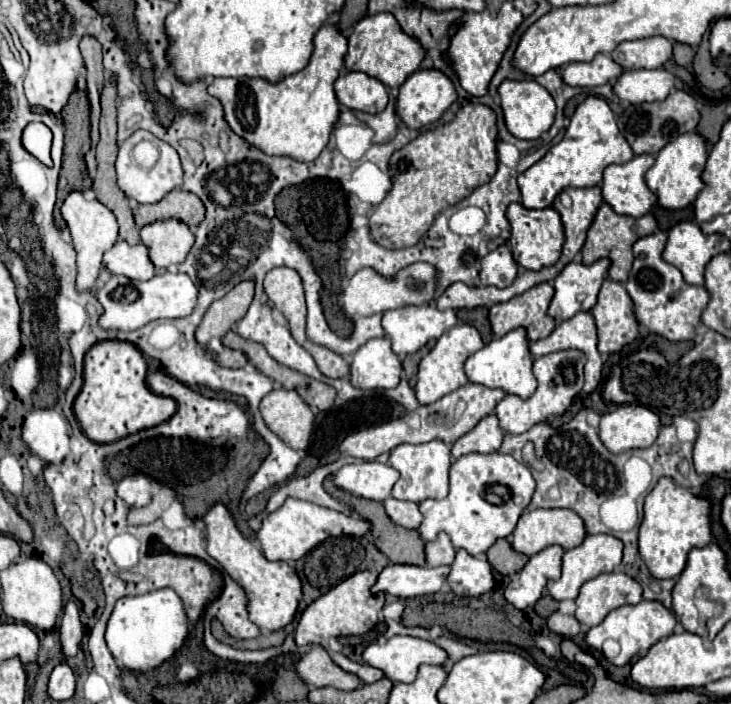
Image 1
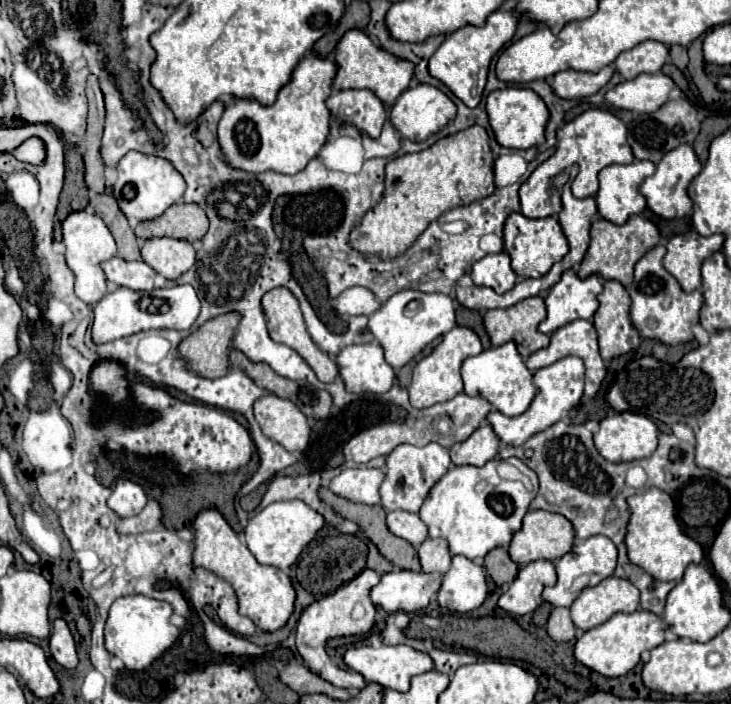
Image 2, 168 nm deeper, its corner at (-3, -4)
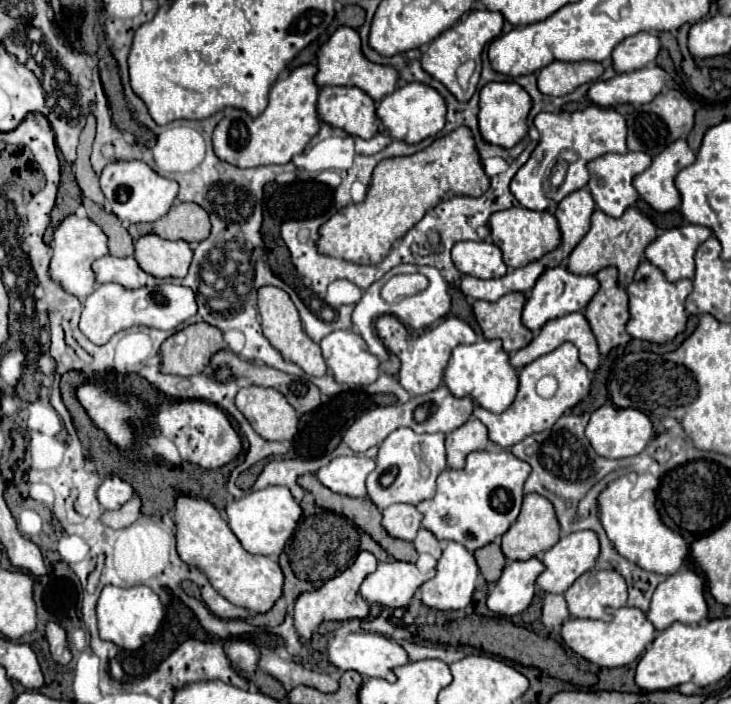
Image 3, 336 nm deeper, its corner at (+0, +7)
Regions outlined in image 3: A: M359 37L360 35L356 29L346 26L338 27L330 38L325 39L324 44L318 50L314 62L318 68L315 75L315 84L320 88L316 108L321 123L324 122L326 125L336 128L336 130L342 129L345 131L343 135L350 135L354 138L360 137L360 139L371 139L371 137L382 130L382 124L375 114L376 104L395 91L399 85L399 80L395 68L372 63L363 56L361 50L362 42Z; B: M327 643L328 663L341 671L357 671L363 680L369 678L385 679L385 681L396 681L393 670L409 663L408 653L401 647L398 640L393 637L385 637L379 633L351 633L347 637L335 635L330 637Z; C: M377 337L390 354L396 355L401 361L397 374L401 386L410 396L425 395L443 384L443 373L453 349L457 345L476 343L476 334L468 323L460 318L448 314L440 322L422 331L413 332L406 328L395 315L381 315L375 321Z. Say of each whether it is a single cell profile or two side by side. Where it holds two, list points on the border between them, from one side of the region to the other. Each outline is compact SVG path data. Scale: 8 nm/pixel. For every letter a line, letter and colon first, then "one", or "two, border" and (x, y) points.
A: two, border (320, 88), (328, 85), (357, 86), (376, 103)
B: one
C: one

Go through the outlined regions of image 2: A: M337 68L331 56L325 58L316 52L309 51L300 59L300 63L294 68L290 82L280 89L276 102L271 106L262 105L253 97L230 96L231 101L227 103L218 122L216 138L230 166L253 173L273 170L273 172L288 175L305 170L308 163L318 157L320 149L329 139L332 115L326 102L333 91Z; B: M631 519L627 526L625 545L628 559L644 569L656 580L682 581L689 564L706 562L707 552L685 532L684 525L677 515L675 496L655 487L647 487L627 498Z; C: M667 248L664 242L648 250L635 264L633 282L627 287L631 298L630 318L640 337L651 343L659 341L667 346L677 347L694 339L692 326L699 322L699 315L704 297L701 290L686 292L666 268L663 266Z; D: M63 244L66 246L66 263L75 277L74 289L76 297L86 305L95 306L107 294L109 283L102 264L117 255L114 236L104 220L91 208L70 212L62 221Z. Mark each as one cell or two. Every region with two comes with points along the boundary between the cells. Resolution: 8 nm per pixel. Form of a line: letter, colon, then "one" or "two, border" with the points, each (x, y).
A: one
B: one
C: one
D: one

